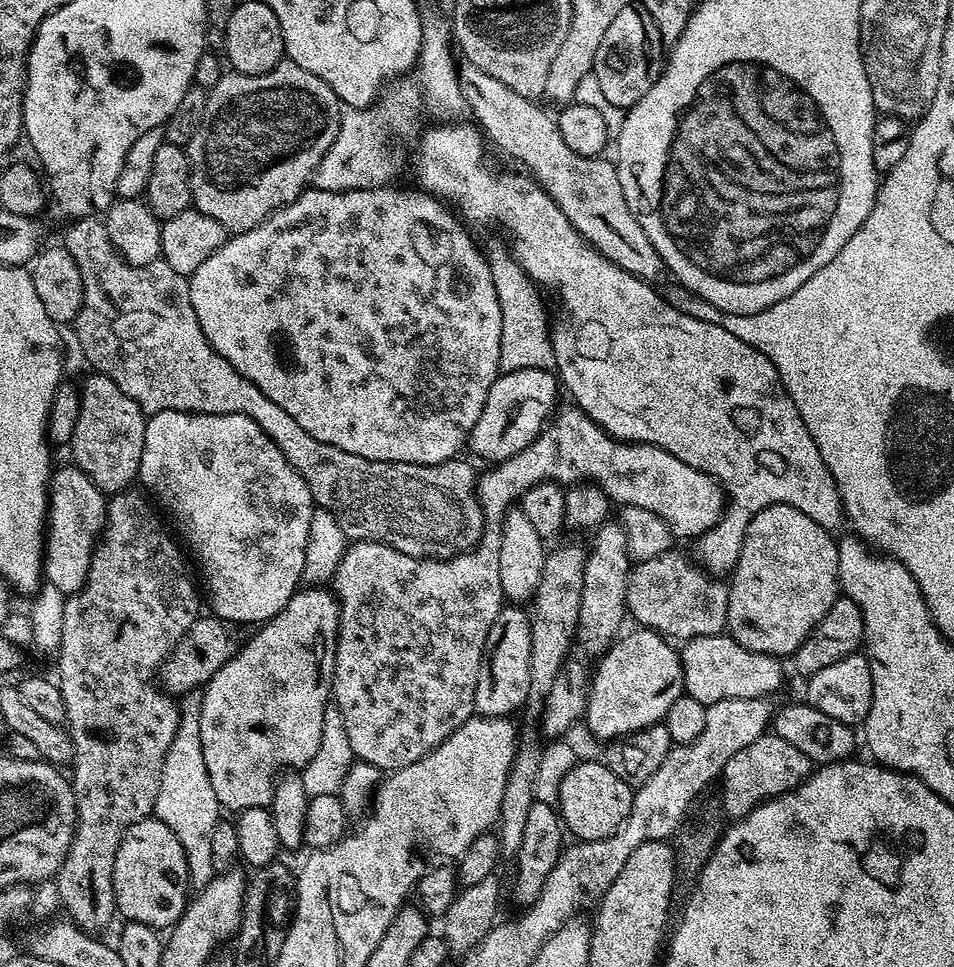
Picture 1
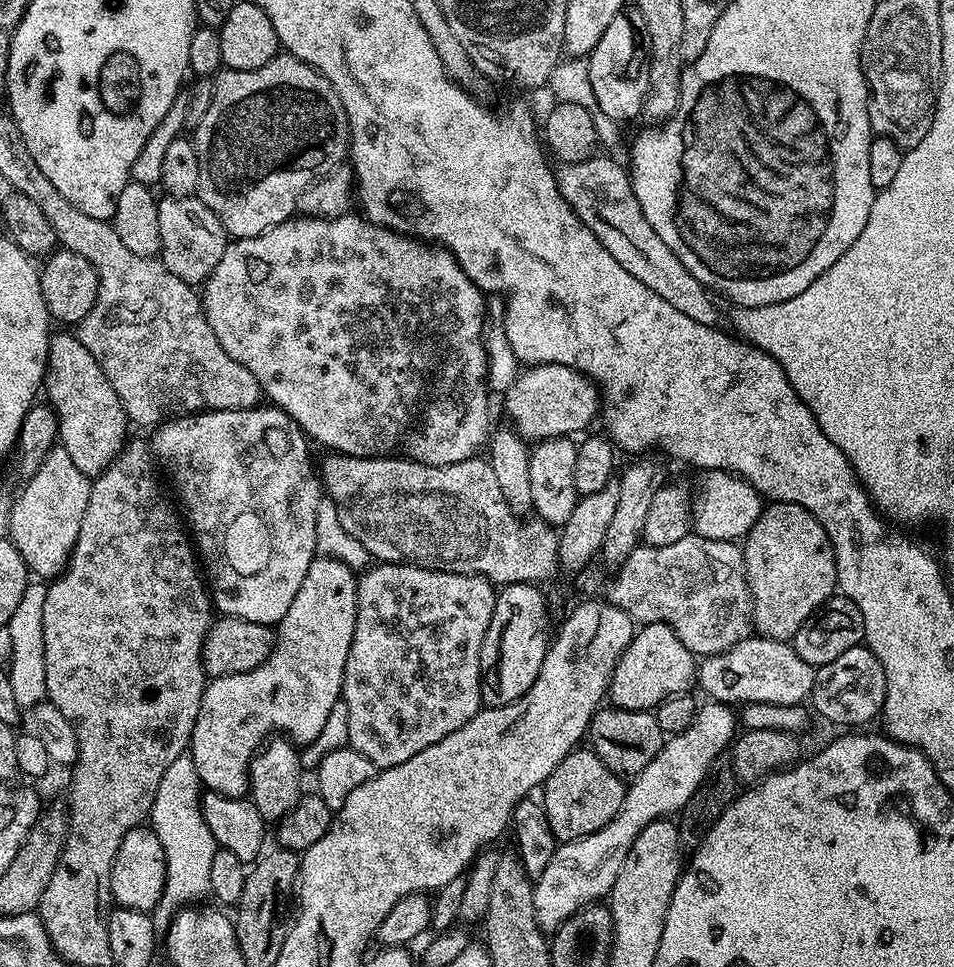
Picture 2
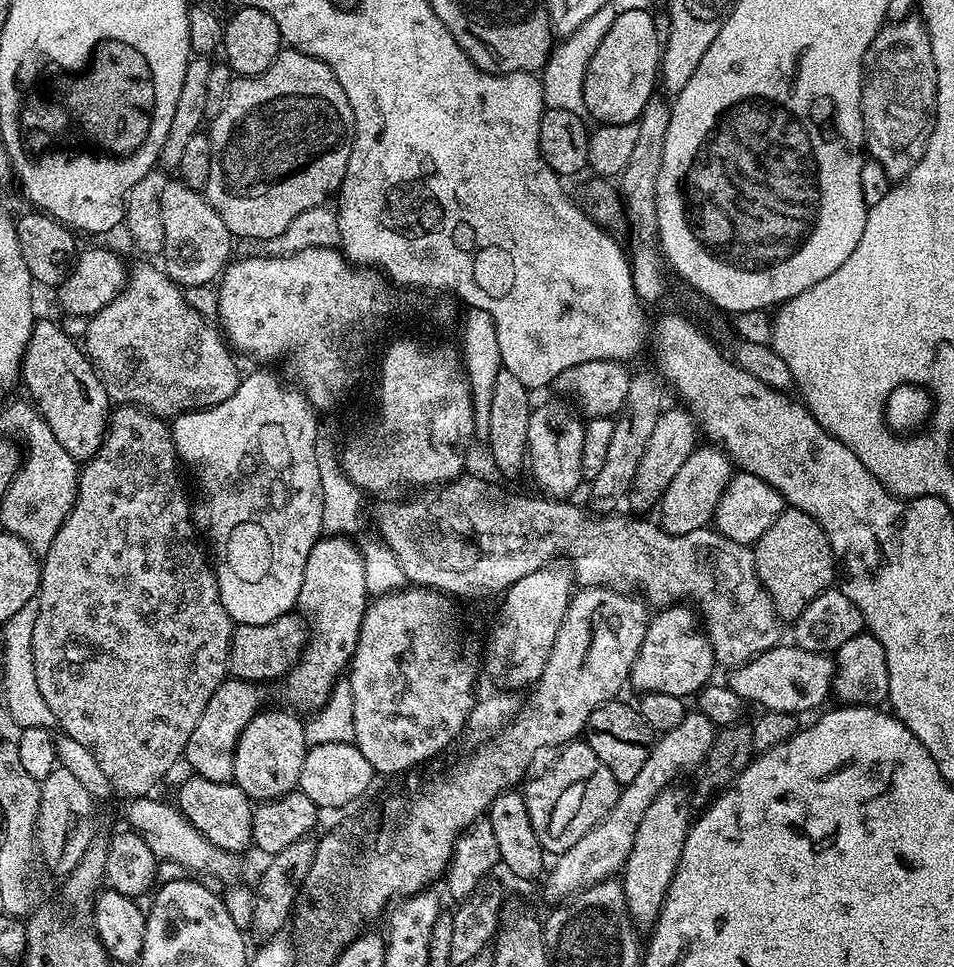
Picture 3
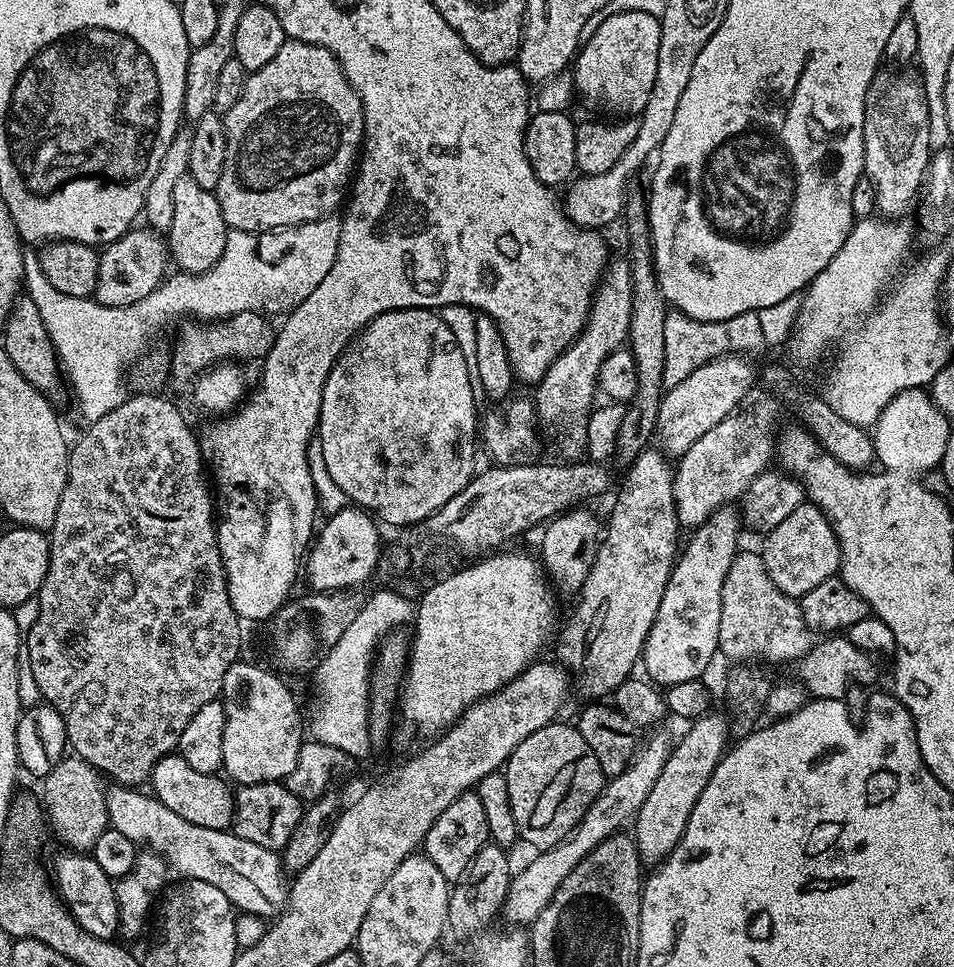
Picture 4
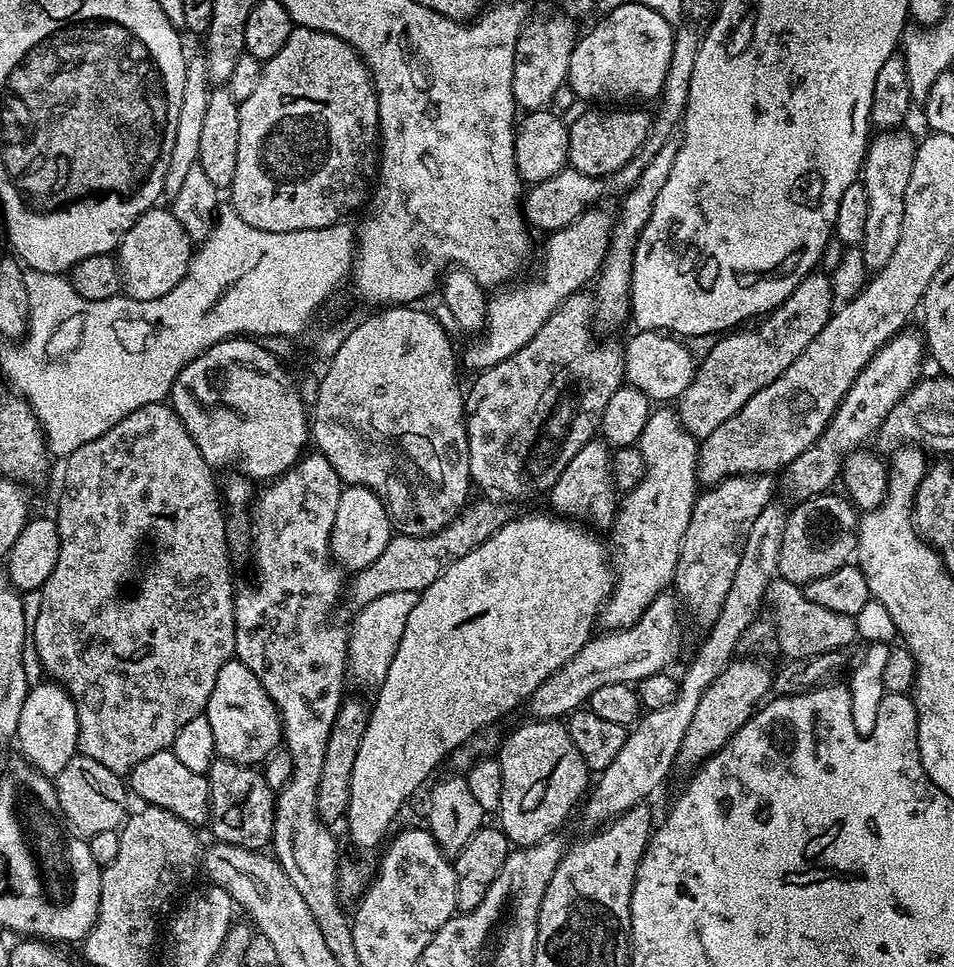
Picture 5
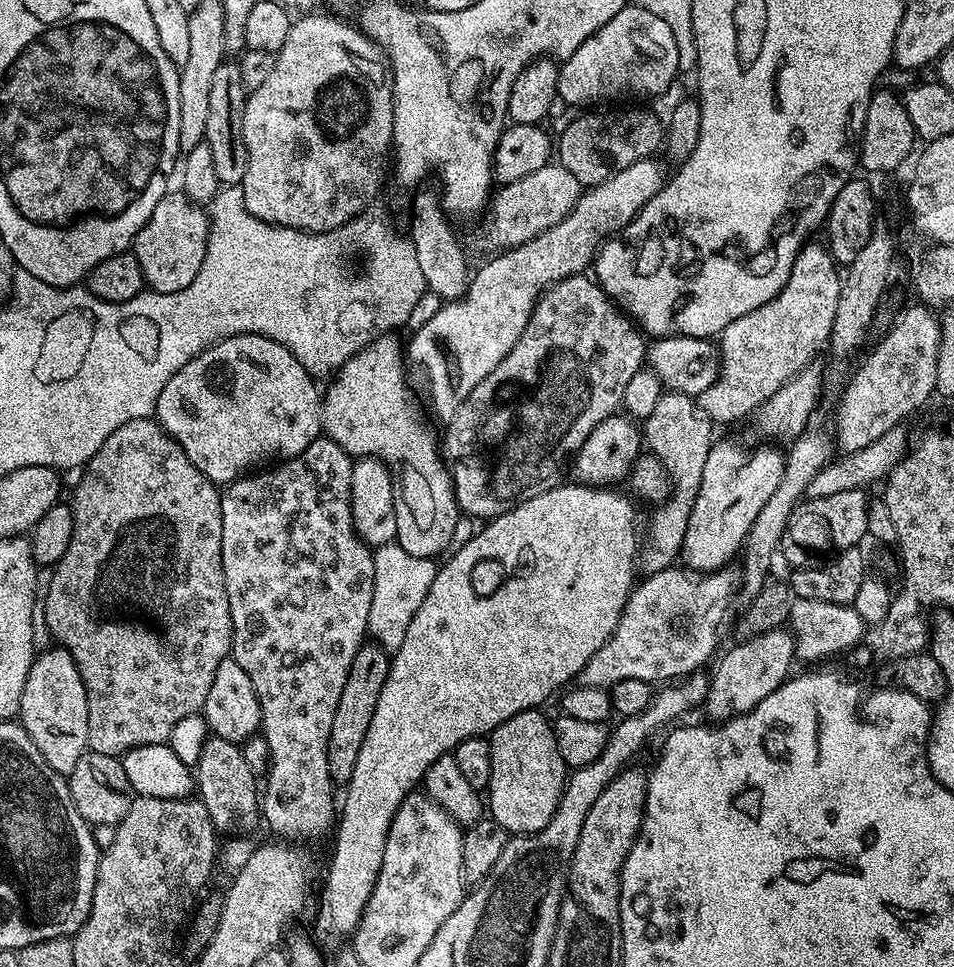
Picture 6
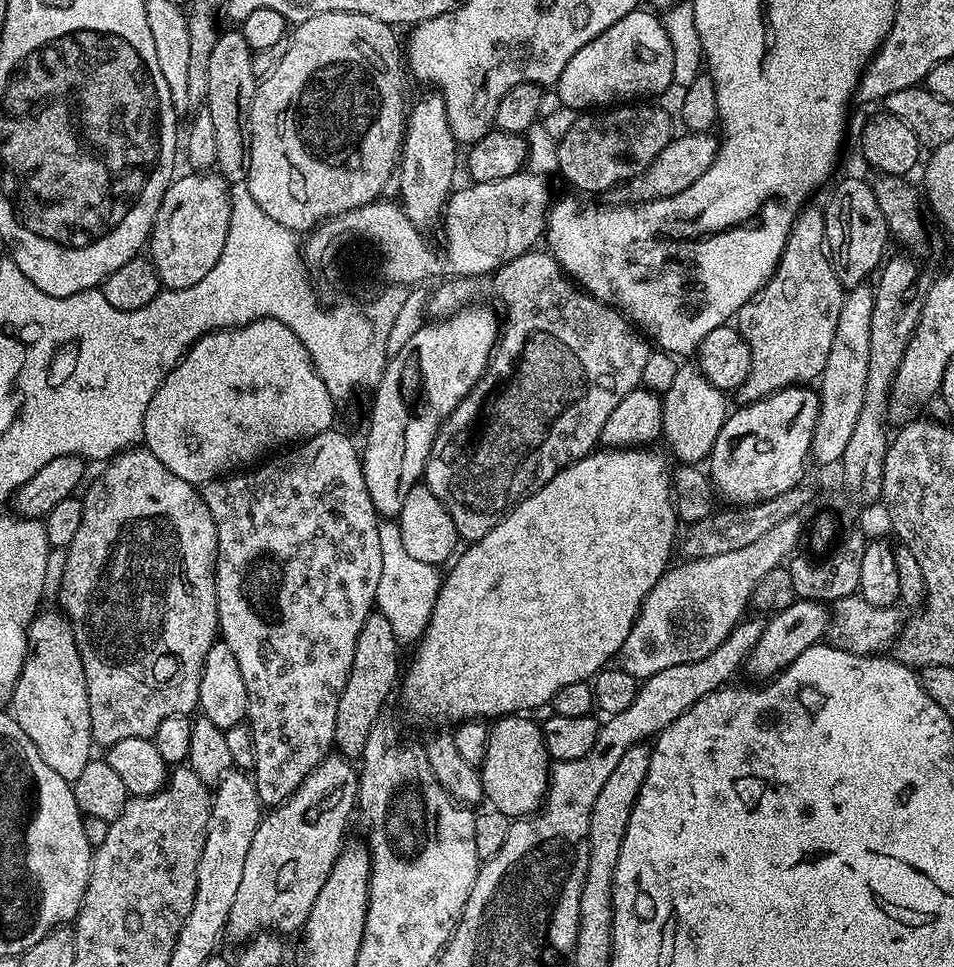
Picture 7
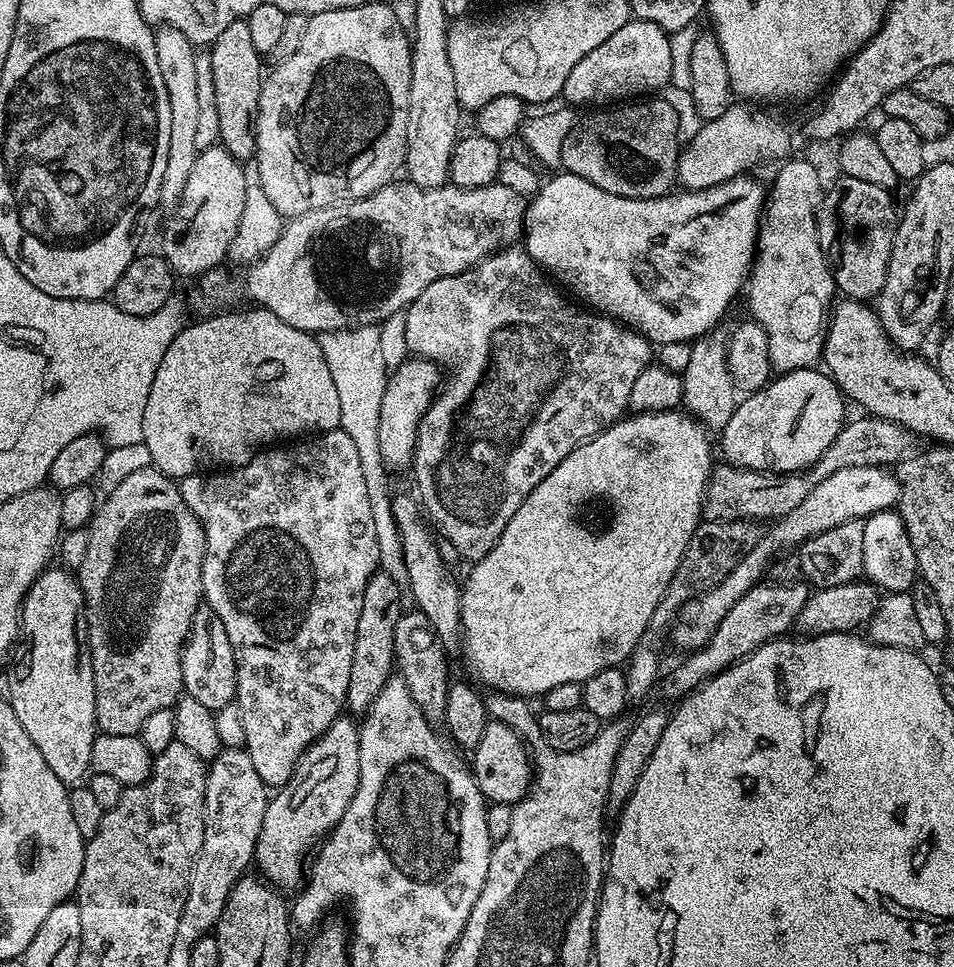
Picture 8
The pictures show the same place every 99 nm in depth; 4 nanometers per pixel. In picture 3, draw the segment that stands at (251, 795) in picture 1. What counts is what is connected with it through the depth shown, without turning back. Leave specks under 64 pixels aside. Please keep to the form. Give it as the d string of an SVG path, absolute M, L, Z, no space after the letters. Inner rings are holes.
M325 535L317 540L314 550L310 550L310 558L306 558L306 574L302 574L298 601L299 611L310 625L310 635L299 660L286 677L287 703L293 709L315 710L327 702L337 680L345 675L358 646L362 618L369 603L366 566L360 549L346 536ZM229 678L218 686L218 690L214 690L210 702L206 702L206 710L202 710L202 718L198 718L198 726L194 726L194 734L190 734L190 742L186 742L183 755L195 775L223 784L232 780L238 738L250 718L254 718L265 703L260 688L261 685L256 682Z

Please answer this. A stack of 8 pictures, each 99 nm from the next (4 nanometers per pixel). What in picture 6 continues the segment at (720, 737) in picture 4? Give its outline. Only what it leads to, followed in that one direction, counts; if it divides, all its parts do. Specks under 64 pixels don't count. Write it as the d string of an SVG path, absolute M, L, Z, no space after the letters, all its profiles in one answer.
M787 627L771 628L769 632L758 634L758 638L741 640L733 645L720 661L715 661L716 670L714 674L711 673L708 683L708 697L704 699L702 708L708 711L712 719L709 721L712 722L729 720L758 706L766 694L774 694L774 690L778 690L778 686L789 679L793 671L792 660L797 659L796 637Z

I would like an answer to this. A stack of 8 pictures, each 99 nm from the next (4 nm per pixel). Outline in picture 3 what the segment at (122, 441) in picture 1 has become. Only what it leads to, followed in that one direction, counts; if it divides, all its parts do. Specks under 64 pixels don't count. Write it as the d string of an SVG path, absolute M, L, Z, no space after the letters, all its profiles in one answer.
M37 319L33 323L32 333L24 351L24 361L20 364L20 375L22 384L28 387L29 394L27 393L27 395L30 397L31 403L39 408L40 414L50 426L50 430L54 430L54 438L58 438L58 442L62 442L66 454L70 454L78 462L87 462L102 446L104 433L108 430L110 397L104 389L104 381L100 379L99 372L88 359L87 352L77 341L76 344L72 341L75 339L61 325L60 328L52 320Z

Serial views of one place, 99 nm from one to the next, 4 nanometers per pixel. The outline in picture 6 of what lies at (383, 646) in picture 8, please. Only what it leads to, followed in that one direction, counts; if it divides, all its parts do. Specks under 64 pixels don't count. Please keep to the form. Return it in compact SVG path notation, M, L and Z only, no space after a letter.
M375 642L361 644L354 654L354 662L350 662L350 674L346 674L346 686L342 686L342 698L338 698L338 710L334 710L334 722L330 726L328 743L328 765L337 785L347 785L350 774L354 774L358 750L362 750L370 718L374 718L374 706L378 706L378 694L382 694L382 686L386 686L389 663L389 653Z

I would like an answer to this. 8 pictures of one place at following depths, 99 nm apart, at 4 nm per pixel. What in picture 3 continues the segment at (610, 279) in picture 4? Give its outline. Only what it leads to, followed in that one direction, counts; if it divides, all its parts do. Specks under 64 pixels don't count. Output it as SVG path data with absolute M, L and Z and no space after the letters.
M567 399L548 400L535 405L530 414L530 426L526 430L528 439L527 467L541 493L548 498L572 498L586 480L582 470L582 438L585 421L581 413Z

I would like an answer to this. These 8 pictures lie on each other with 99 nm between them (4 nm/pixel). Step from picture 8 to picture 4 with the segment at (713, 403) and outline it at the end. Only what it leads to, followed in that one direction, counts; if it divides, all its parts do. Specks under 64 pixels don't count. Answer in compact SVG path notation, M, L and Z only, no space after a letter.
M649 446L625 472L628 473L624 476L624 485L621 486L620 493L619 488L615 493L616 501L612 504L612 513L608 516L608 524L606 520L600 546L596 550L596 561L578 593L581 600L577 602L568 625L559 629L558 639L555 641L555 659L573 677L580 676L580 692L584 696L592 696L588 698L611 697L616 688L635 673L632 672L635 668L637 671L644 654L644 643L656 621L662 594L672 577L672 566L678 555L676 535L682 532L674 506L674 468L669 457Z

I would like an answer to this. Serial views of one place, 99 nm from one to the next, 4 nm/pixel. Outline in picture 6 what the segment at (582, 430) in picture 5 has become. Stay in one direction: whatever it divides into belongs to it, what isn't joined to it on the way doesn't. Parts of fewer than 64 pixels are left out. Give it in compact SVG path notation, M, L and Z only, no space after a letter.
M587 275L567 276L562 282L558 282L552 288L547 288L544 295L540 297L534 310L530 314L530 320L526 322L526 330L522 330L522 338L514 342L514 350L474 386L474 390L458 406L458 410L447 421L448 433L442 436L442 456L447 463L449 474L452 476L453 490L456 492L456 500L459 509L465 517L477 516L480 522L487 522L495 517L506 514L514 506L534 498L538 494L548 492L555 488L561 479L560 471L565 471L566 465L575 457L576 451L590 438L590 430L602 422L602 418L613 415L622 405L622 390L630 378L646 364L646 336L643 331L613 301L609 300L604 289L596 283L595 279Z

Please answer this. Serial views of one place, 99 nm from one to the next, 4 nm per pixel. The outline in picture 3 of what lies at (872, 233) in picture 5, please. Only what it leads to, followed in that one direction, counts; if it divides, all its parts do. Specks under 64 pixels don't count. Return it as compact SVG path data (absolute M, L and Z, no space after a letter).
M923 19L885 23L864 55L860 113L864 119L867 155L879 162L893 182L910 174L930 142L936 121L937 86L934 54L930 54L930 38Z

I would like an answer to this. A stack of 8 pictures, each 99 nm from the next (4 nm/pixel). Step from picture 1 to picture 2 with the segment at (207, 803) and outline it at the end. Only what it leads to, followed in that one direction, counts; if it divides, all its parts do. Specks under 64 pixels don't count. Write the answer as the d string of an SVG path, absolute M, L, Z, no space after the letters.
M191 755L179 756L166 774L162 774L162 782L158 782L156 797L150 813L150 827L155 832L158 842L162 842L164 861L166 861L166 878L164 893L150 915L157 934L164 934L171 926L176 913L183 908L195 905L199 896L208 896L210 886L210 866L214 866L214 854L217 850L216 839L204 821L200 809L202 785L198 778L198 770L194 770Z

